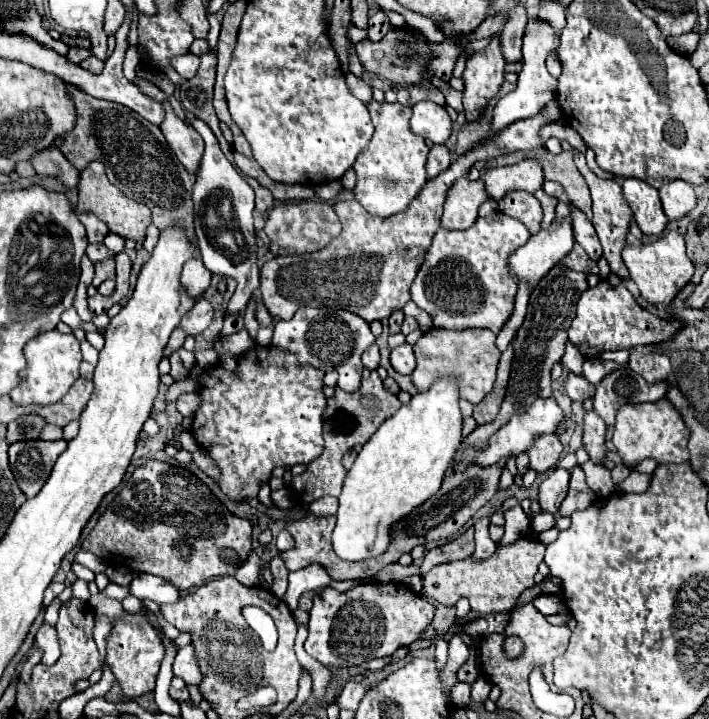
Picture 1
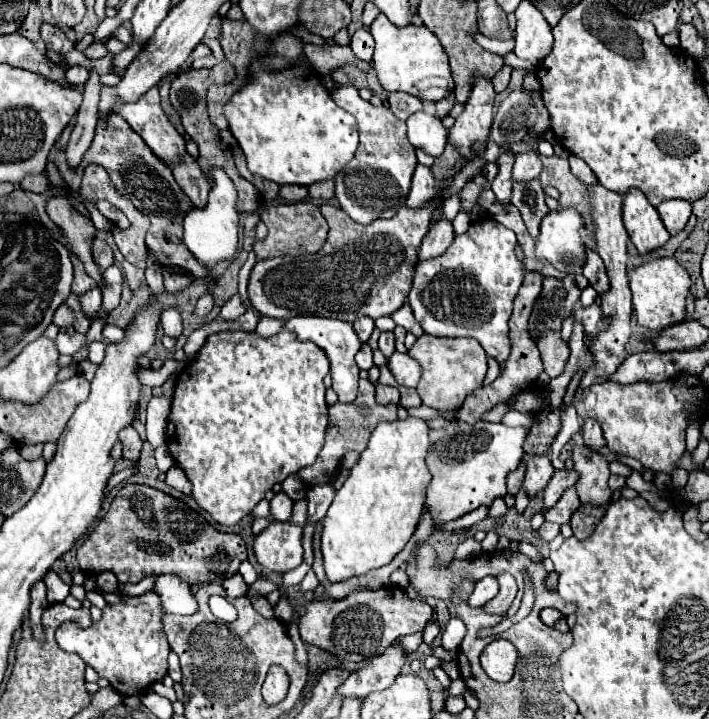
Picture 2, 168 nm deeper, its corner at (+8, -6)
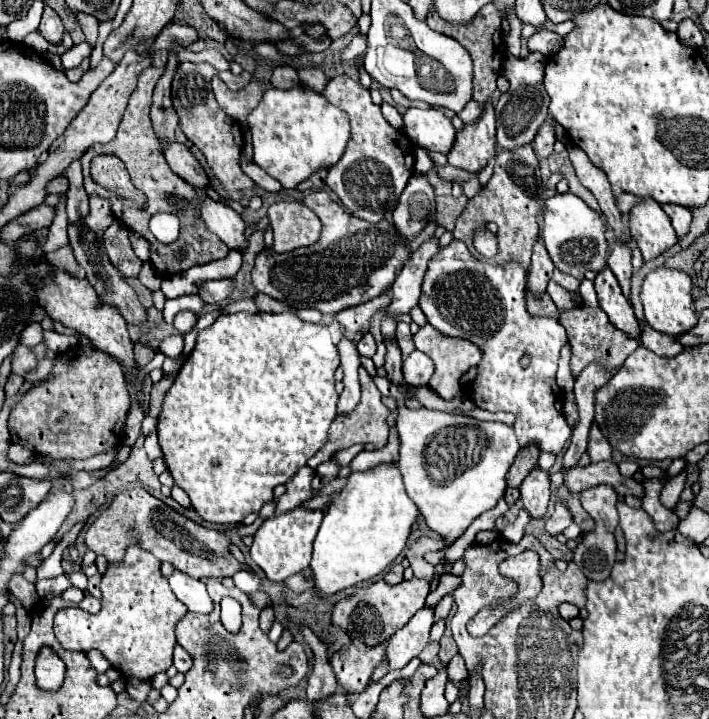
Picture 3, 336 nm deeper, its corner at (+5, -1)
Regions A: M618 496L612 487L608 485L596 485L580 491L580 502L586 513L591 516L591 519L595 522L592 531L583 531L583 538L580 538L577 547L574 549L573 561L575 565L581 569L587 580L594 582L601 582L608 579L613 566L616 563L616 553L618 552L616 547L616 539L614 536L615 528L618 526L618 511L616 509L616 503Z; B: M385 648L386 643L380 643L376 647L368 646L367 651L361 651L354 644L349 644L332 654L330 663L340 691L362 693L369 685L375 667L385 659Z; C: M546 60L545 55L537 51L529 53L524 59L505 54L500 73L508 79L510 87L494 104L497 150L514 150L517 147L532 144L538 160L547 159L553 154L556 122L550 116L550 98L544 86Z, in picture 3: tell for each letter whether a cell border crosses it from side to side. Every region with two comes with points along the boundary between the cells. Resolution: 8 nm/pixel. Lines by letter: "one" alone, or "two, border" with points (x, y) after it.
A: one
B: one
C: two, border (549, 115), (539, 127), (532, 143)

